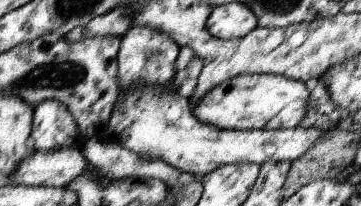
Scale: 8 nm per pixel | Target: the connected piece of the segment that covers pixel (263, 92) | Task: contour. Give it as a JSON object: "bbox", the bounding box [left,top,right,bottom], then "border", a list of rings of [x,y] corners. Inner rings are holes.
{"bbox":[191,74,310,130],"border":[[[242,74],[208,90],[191,110],[198,121],[221,130],[295,128],[305,116],[310,87],[307,82],[278,74]]]}

